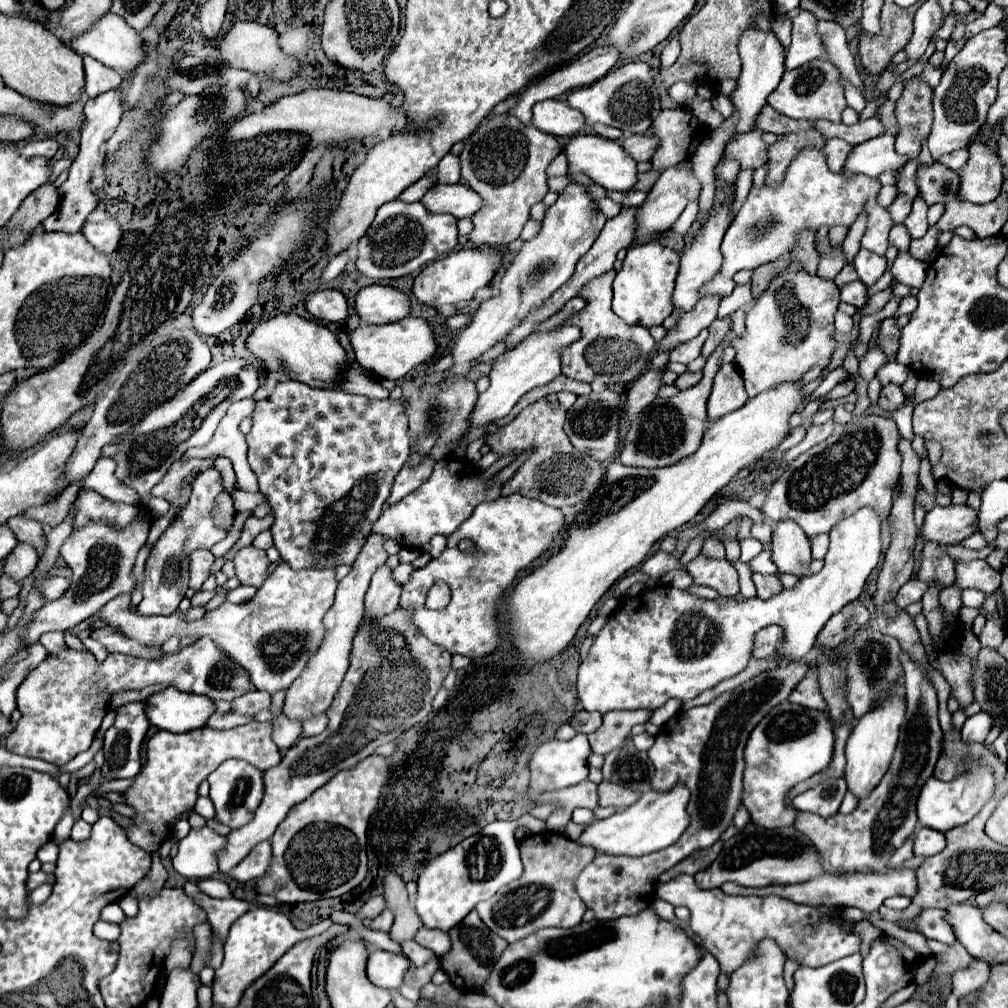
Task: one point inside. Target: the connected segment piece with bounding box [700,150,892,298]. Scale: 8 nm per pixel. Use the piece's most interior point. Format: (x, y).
(810, 196)

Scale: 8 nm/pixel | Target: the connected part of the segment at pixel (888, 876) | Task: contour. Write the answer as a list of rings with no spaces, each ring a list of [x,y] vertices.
[[[886,872],[886,874],[840,874],[840,876],[834,876],[834,874],[826,874],[826,876],[820,876],[818,880],[810,880],[806,884],[788,884],[788,886],[766,886],[766,888],[746,888],[746,886],[740,886],[740,884],[734,884],[734,882],[726,882],[722,886],[722,890],[726,894],[738,894],[738,896],[770,896],[770,894],[776,894],[776,896],[782,896],[786,900],[792,900],[792,902],[798,902],[798,904],[812,904],[812,906],[820,906],[820,904],[838,904],[838,906],[856,906],[860,908],[862,912],[866,914],[872,914],[876,912],[884,898],[888,896],[894,896],[894,894],[902,894],[902,896],[914,896],[916,892],[916,872]]]

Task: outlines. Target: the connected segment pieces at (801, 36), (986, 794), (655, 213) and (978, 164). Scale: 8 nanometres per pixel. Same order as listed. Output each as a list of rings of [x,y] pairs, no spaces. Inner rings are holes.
[[[802,10],[796,18],[794,18],[794,30],[792,30],[792,44],[786,50],[786,70],[794,70],[800,68],[802,64],[814,60],[814,58],[822,58],[822,42],[816,36],[816,16]]]
[[[974,766],[968,774],[952,782],[940,782],[938,778],[932,776],[918,796],[918,818],[922,826],[948,832],[956,826],[970,822],[982,810],[982,806],[990,800],[992,790],[994,790],[994,776],[992,776],[992,770],[986,766]]]
[[[666,168],[662,172],[662,176],[658,178],[658,182],[654,184],[654,188],[650,190],[646,202],[638,208],[636,214],[636,232],[634,232],[634,244],[646,244],[650,242],[654,236],[660,236],[662,232],[670,230],[672,224],[678,220],[678,216],[682,214],[682,210],[686,208],[686,204],[692,198],[698,198],[700,194],[700,182],[698,178],[684,170],[684,168]]]
[[[974,140],[970,144],[970,160],[962,168],[960,176],[962,200],[986,204],[994,200],[1002,190],[1002,160],[992,148]]]

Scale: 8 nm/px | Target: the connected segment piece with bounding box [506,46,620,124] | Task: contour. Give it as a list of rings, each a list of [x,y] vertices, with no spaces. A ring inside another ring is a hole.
[[[598,46],[598,48],[592,48],[590,52],[582,54],[580,58],[576,58],[574,62],[568,62],[556,70],[552,70],[550,74],[546,74],[544,78],[540,78],[538,82],[530,84],[528,88],[524,88],[518,96],[518,102],[514,108],[510,108],[506,114],[508,116],[516,116],[522,124],[530,124],[532,122],[532,106],[540,100],[548,100],[548,98],[558,98],[562,94],[568,94],[570,90],[574,88],[582,88],[582,86],[590,86],[592,82],[600,80],[602,76],[606,76],[616,64],[620,62],[620,56],[618,56],[618,50],[610,48],[610,46]]]

